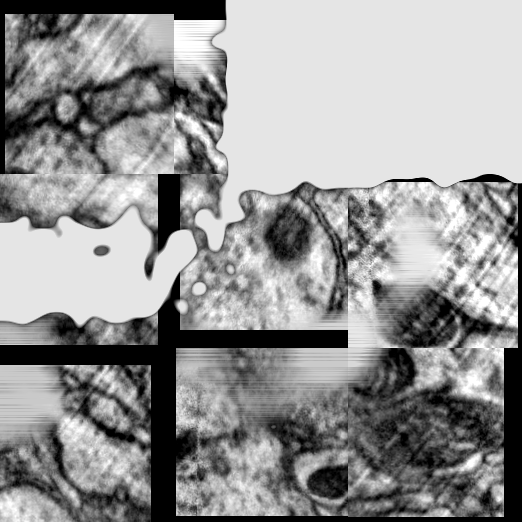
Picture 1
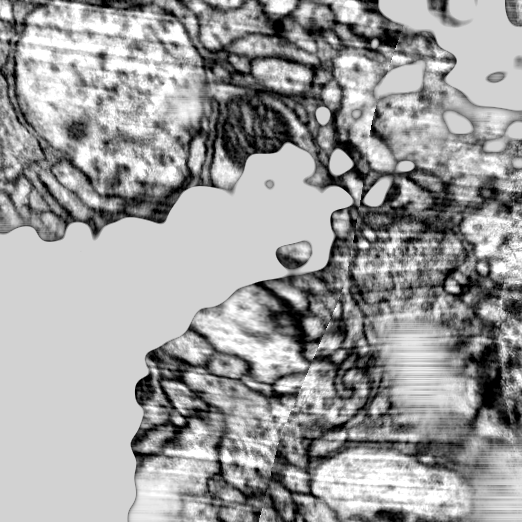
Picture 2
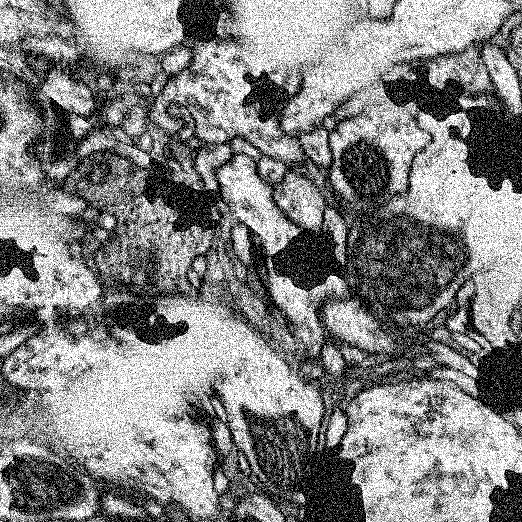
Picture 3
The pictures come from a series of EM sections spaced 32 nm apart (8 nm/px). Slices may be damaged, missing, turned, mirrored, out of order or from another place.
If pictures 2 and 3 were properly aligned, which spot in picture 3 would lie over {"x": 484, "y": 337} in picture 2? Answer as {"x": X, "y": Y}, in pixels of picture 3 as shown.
{"x": 67, "y": 173}

